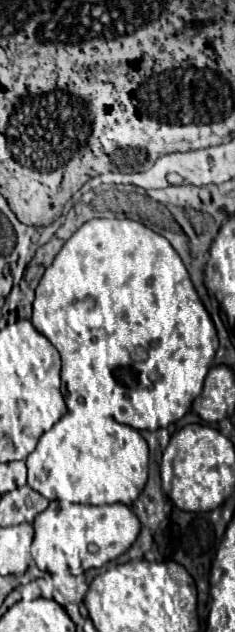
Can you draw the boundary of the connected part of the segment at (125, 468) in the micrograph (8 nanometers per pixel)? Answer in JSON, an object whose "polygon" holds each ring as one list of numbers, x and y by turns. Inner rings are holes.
{"polygon":[[88,397,88,399,76,399,76,401,74,401,74,411,68,411,67,405,66,415,64,415,50,431,46,431,46,433,38,439,36,449,34,449,34,451,28,455,28,459,26,459,26,465,28,465,28,485,30,485,34,491,38,491,40,495,44,495,44,497,48,499,49,505,52,503,52,499,58,499,60,503,88,503,88,505,124,503,124,505,130,505,130,503,134,503,134,501,138,499,138,495,142,493,142,489,144,489,144,485,146,485,148,479,148,445,146,445,146,441,142,439,142,435,140,435,136,429,114,421,112,415,108,415,108,411,106,411,98,401,94,401,94,397]]}

